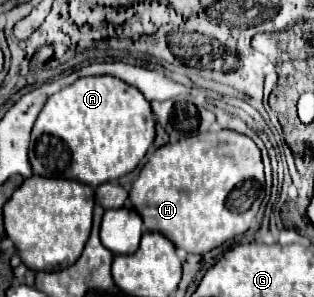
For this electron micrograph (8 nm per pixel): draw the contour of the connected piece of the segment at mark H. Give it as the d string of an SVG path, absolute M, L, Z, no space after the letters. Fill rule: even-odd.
M218 130L188 136L176 144L158 148L140 170L138 180L132 184L130 204L142 216L144 228L148 232L160 232L176 248L182 248L188 254L206 254L212 248L224 244L228 238L234 238L236 234L242 234L250 228L260 208L262 196L264 168L260 148L244 134L238 134L234 130ZM234 138L238 140L238 146L234 146Z

